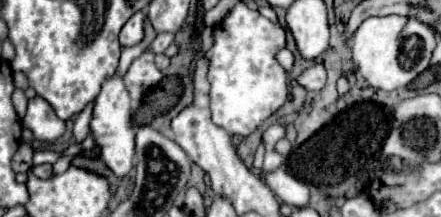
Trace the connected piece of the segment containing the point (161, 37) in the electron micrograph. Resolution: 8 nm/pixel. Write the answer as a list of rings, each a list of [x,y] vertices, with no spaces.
[[[158,33],[150,45],[150,51],[152,53],[164,53],[174,41],[174,35],[172,33]]]

